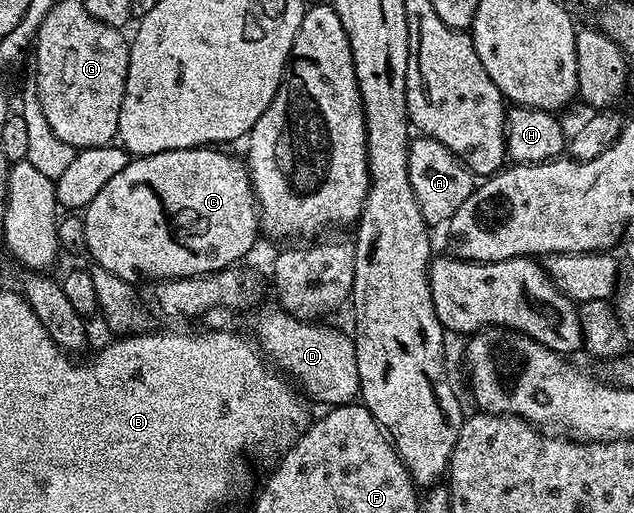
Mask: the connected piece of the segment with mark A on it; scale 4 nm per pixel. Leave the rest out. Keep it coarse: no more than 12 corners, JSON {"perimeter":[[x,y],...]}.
{"perimeter":[[437,140],[407,143],[417,208],[446,227],[477,182]]}

